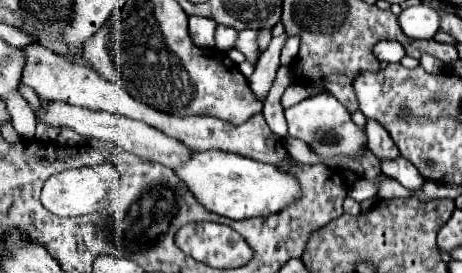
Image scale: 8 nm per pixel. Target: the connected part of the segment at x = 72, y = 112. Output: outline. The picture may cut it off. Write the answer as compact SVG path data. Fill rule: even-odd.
M48 102L46 106L40 106L36 110L36 116L40 120L44 120L46 124L50 126L56 126L56 128L62 128L62 126L68 126L72 130L76 130L78 134L86 136L86 138L98 138L98 140L108 140L120 148L124 148L126 152L132 152L144 160L154 160L154 162L160 162L168 168L178 168L182 166L186 160L190 160L192 156L192 150L182 144L180 140L174 140L170 136L166 136L164 132L160 132L158 128L152 128L144 122L138 122L138 120L132 120L132 118L126 118L126 116L118 116L118 114L112 114L112 112L96 112L96 110L88 110L88 108L78 108L78 106L72 106L72 104L58 104L58 102Z

